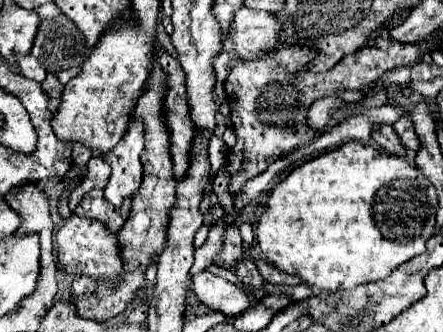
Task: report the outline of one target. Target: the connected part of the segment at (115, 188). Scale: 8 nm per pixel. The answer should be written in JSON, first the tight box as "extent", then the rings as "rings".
{"extent":[104,118,144,206],"rings":[[[130,118],[124,138],[118,142],[112,154],[104,156],[104,162],[108,162],[112,168],[112,176],[104,188],[104,198],[114,206],[120,206],[124,198],[132,198],[142,182],[140,162],[140,152],[144,148],[142,134],[144,128],[140,126],[140,122]]]}

